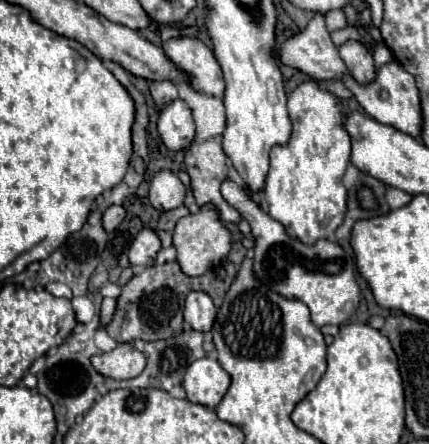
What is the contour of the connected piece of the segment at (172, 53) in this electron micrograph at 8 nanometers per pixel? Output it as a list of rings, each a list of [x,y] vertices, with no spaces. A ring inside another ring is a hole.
[[[176,37],[162,41],[166,55],[190,75],[190,85],[198,93],[222,97],[224,79],[222,69],[208,45],[196,37]]]

